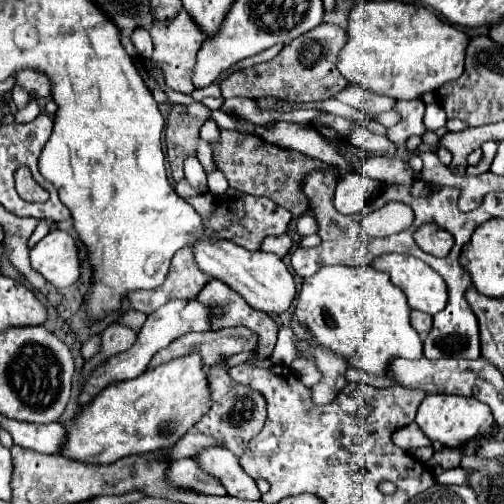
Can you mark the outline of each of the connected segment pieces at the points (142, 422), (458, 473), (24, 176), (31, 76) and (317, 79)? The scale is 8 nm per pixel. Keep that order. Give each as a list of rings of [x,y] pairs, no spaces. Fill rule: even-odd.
[[[189,354],[143,372],[133,380],[107,386],[65,424],[67,446],[61,456],[87,464],[111,464],[133,454],[173,446],[209,410],[207,372],[199,354]]]
[[[457,466],[457,468],[453,468],[453,470],[447,470],[447,472],[439,474],[439,476],[435,476],[435,480],[437,480],[439,484],[465,484],[467,472],[465,472],[461,466]]]
[[[21,166],[21,168],[15,172],[15,186],[17,186],[19,196],[23,196],[23,200],[27,200],[27,202],[47,202],[47,198],[49,198],[49,192],[43,190],[43,188],[31,178],[31,172],[29,172],[27,166]]]
[[[33,70],[19,72],[17,78],[15,78],[15,86],[21,86],[33,98],[47,98],[47,96],[51,96],[49,80],[43,74],[37,74]]]
[[[319,24],[315,30],[303,34],[301,38],[295,38],[295,42],[289,42],[283,46],[283,50],[263,62],[255,64],[251,68],[233,72],[225,82],[225,94],[223,98],[283,98],[293,102],[321,102],[329,100],[335,94],[339,94],[349,82],[339,74],[337,70],[337,56],[343,48],[343,42],[347,42],[347,30],[337,24]]]

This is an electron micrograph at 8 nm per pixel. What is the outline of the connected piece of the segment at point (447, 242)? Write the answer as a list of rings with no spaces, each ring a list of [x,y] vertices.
[[[423,224],[415,232],[415,242],[424,252],[443,258],[453,246],[453,236],[435,224]]]

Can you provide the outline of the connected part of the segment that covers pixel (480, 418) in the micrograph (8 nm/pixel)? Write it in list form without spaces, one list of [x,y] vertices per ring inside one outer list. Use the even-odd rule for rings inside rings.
[[[435,394],[427,396],[419,410],[415,422],[423,430],[423,434],[431,440],[441,442],[447,448],[455,448],[461,444],[467,444],[469,440],[483,436],[493,426],[493,416],[487,404],[479,402],[477,398],[465,398],[465,396],[449,396],[449,394]]]

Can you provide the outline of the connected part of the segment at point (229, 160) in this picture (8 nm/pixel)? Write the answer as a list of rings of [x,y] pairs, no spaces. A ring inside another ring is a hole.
[[[221,130],[221,146],[213,152],[213,160],[217,170],[221,170],[231,188],[237,188],[245,194],[253,196],[267,196],[279,206],[287,208],[293,216],[301,216],[307,212],[307,198],[301,194],[303,176],[315,168],[323,168],[325,162],[313,160],[297,150],[281,148],[277,144],[269,144],[253,134],[241,134],[237,130]]]

